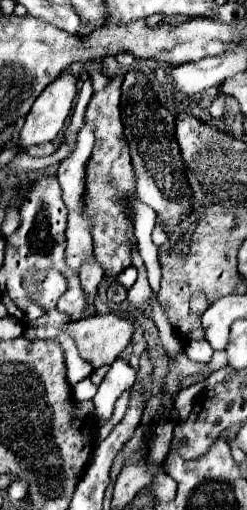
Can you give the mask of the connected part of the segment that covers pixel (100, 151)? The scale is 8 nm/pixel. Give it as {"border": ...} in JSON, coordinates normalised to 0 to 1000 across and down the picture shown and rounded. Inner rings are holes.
{"border":[[[498,149],[449,153],[425,176],[385,180],[352,220],[344,239],[385,247],[385,290],[344,329],[352,345],[352,376],[344,376],[344,408],[352,420],[385,431],[385,451],[368,451],[385,502],[401,518],[417,518],[417,541],[474,541],[506,525],[530,522],[530,494],[555,478],[530,447],[530,427],[514,412],[514,396],[547,388],[547,337],[522,310],[522,282],[498,263],[490,243],[490,216],[482,216],[482,188],[490,188],[490,161]]]}

